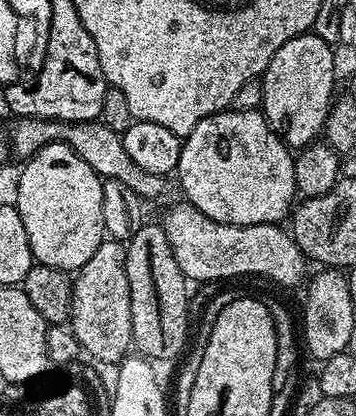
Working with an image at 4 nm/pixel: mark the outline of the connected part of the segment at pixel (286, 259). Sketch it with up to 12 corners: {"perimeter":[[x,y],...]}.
{"perimeter":[[189,202],[160,223],[187,281],[263,276],[282,288],[308,261],[278,224],[216,222]]}

